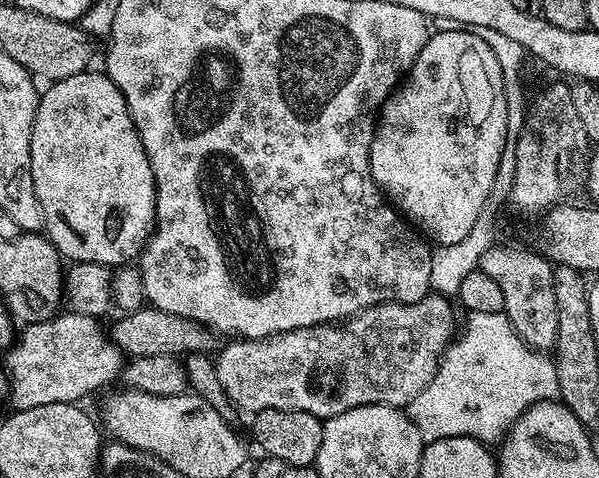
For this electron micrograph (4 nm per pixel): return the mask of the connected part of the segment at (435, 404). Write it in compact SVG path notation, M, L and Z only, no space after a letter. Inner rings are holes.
M473 312L467 319L468 329L466 329L461 336L459 333L459 335L453 339L452 343L448 345L444 355L440 357L440 365L434 374L434 378L426 386L426 390L422 390L422 394L418 394L418 398L414 398L414 402L408 405L406 411L408 417L414 422L418 434L425 442L437 440L438 438L450 438L451 436L473 436L473 438L483 442L485 445L496 446L503 441L513 422L515 422L527 408L532 407L534 404L543 404L545 402L556 402L560 400L560 387L558 386L556 365L547 355L545 355L545 353L538 352L535 348L531 348L531 346L517 334L514 325L509 322L507 316L505 316L503 312L499 312L498 314L478 314L477 312Z

